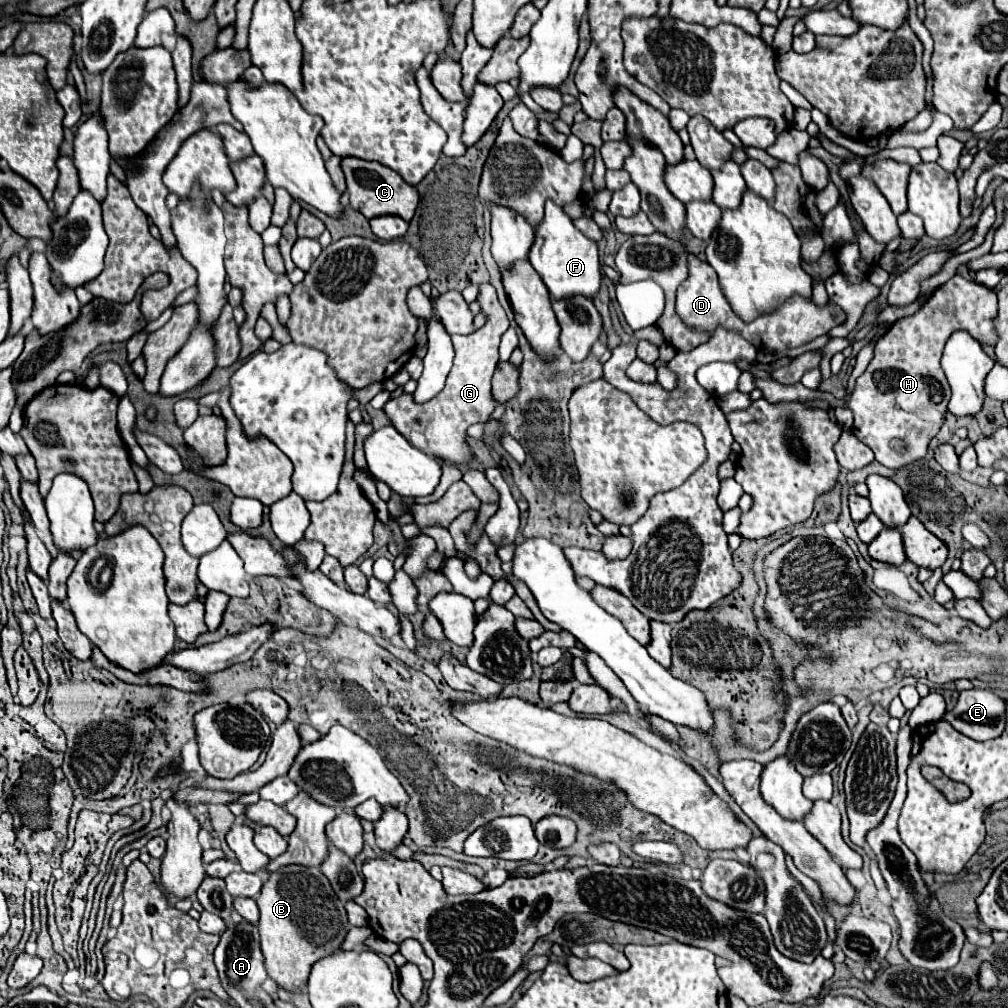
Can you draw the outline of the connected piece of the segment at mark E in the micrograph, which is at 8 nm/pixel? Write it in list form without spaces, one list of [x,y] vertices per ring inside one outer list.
[[[989,689],[961,691],[955,707],[945,711],[943,719],[955,727],[955,731],[975,739],[989,741],[1003,733],[1005,729],[1005,709],[1007,701]]]

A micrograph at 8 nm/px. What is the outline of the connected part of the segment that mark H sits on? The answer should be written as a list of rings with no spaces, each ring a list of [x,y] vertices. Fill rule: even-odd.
[[[955,275],[941,285],[915,315],[895,321],[877,341],[875,355],[857,379],[847,405],[855,419],[853,435],[875,453],[879,463],[901,469],[925,457],[929,441],[939,433],[945,421],[951,399],[949,383],[939,365],[943,347],[955,331],[967,331],[979,339],[981,345],[993,347],[999,339],[995,327],[991,327],[995,315],[997,301],[993,301],[993,291]]]

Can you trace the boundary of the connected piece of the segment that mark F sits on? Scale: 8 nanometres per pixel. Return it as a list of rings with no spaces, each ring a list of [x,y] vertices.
[[[551,199],[545,203],[545,217],[535,227],[535,243],[531,245],[529,261],[533,269],[541,275],[553,299],[563,299],[567,295],[593,297],[601,287],[601,265],[597,255],[597,243],[587,239],[575,225],[573,219]]]

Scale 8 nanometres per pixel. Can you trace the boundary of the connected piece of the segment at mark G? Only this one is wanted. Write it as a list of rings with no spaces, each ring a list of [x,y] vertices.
[[[485,283],[481,285],[481,293],[479,293],[479,305],[481,309],[489,315],[485,327],[477,329],[475,333],[463,337],[463,335],[453,335],[451,341],[455,345],[455,363],[453,369],[447,377],[445,389],[431,399],[429,403],[415,403],[411,399],[411,395],[401,395],[397,399],[391,399],[385,403],[385,413],[391,421],[391,425],[417,449],[451,461],[451,463],[459,463],[459,461],[467,461],[471,459],[471,449],[465,443],[465,431],[473,425],[473,423],[485,423],[493,409],[495,409],[495,401],[491,397],[491,377],[493,371],[497,367],[499,361],[499,341],[501,335],[509,329],[509,321],[507,315],[503,311],[503,307],[497,301],[497,293],[495,289]]]

